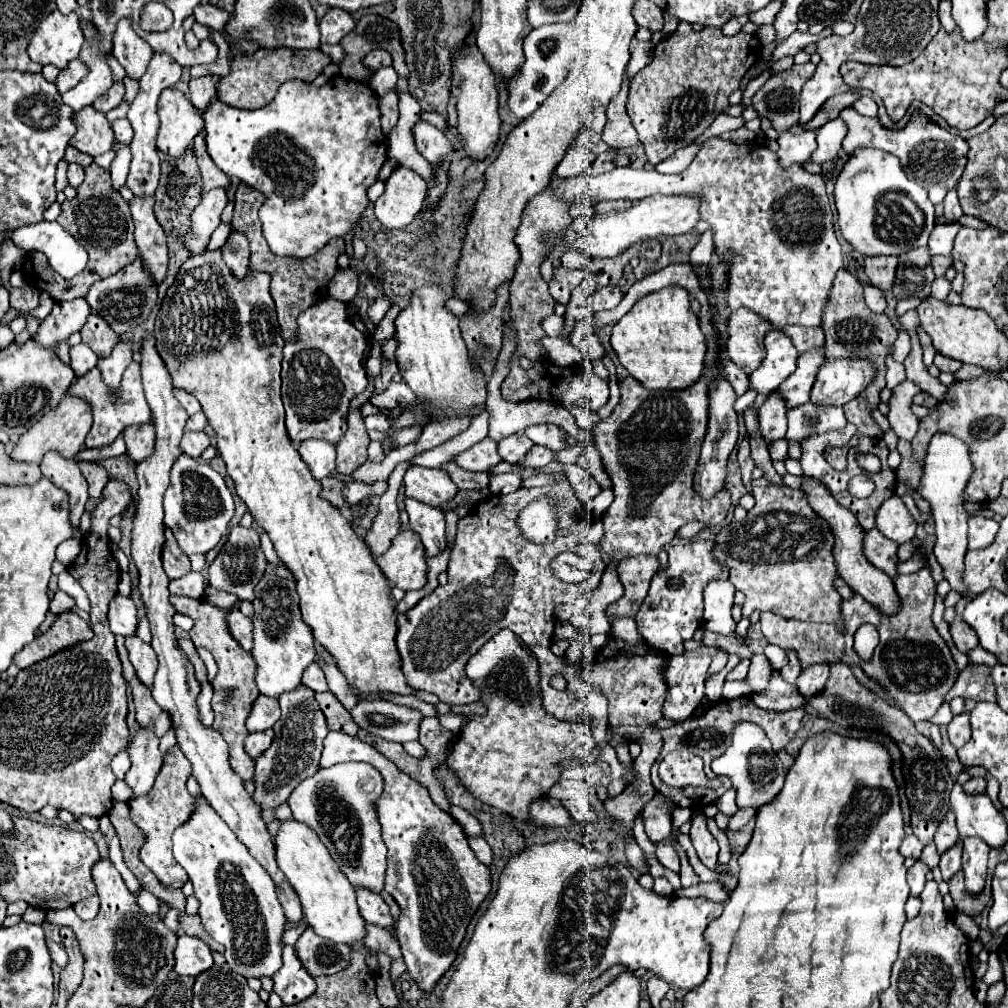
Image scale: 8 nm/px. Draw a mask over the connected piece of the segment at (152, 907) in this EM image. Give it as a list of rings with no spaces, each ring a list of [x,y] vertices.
[[[141,891],[141,893],[135,895],[135,899],[137,899],[139,907],[141,907],[145,913],[149,913],[149,915],[159,915],[159,899],[157,899],[155,895]]]

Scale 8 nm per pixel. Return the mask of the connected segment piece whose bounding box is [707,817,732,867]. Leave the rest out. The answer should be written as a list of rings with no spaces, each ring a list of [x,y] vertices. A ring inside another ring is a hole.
[[[708,817],[707,827],[711,834],[716,838],[719,845],[718,863],[723,867],[727,867],[732,856],[732,848],[729,845],[728,839],[723,831],[717,827],[716,822]]]

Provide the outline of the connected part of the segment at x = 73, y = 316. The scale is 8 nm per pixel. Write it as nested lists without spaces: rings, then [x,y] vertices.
[[[85,297],[59,301],[53,305],[51,315],[41,323],[35,339],[45,347],[53,347],[57,341],[69,339],[69,335],[79,331],[85,325],[89,313],[91,307],[87,305]]]

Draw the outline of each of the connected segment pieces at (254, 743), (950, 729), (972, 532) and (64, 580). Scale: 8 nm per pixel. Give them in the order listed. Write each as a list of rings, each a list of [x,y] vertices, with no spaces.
[[[273,729],[267,731],[259,731],[259,733],[249,733],[245,739],[245,751],[249,753],[249,757],[259,757],[259,753],[263,753],[273,741]]]
[[[961,713],[961,715],[953,717],[951,723],[947,725],[947,733],[949,733],[949,741],[951,741],[953,747],[963,747],[971,739],[969,715],[967,713]]]
[[[969,517],[969,549],[985,549],[995,539],[999,523],[987,517]]]
[[[63,571],[59,575],[59,589],[63,589],[65,593],[69,593],[75,599],[75,603],[77,603],[79,609],[89,611],[89,597],[87,597],[87,593],[81,589],[81,585],[77,583],[77,579],[69,571]]]

